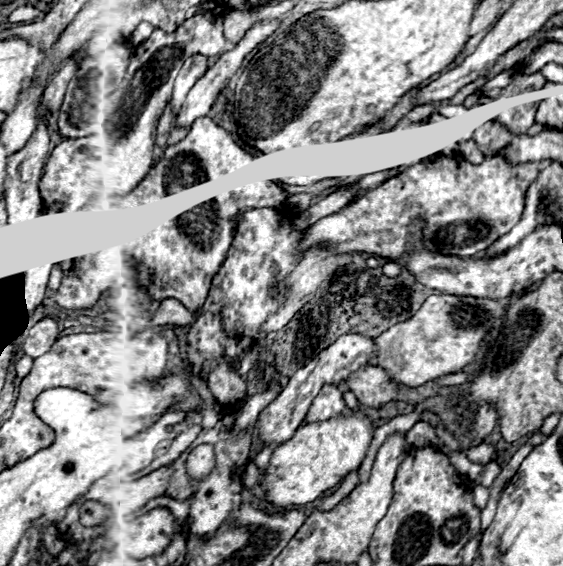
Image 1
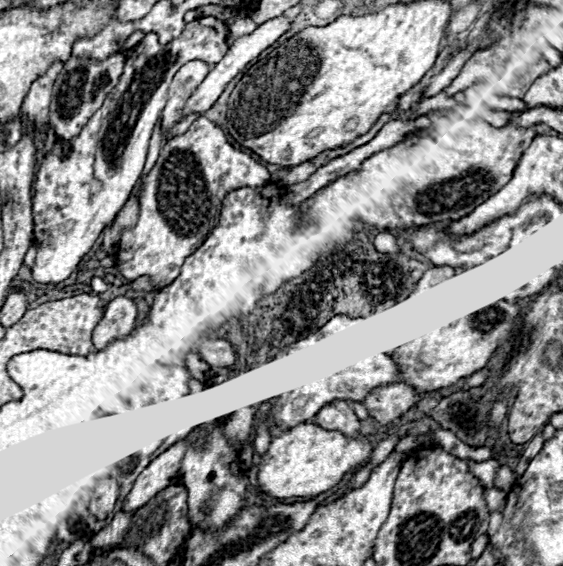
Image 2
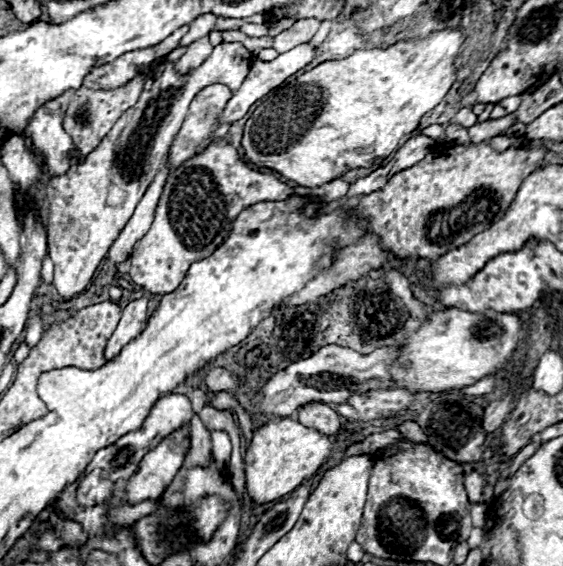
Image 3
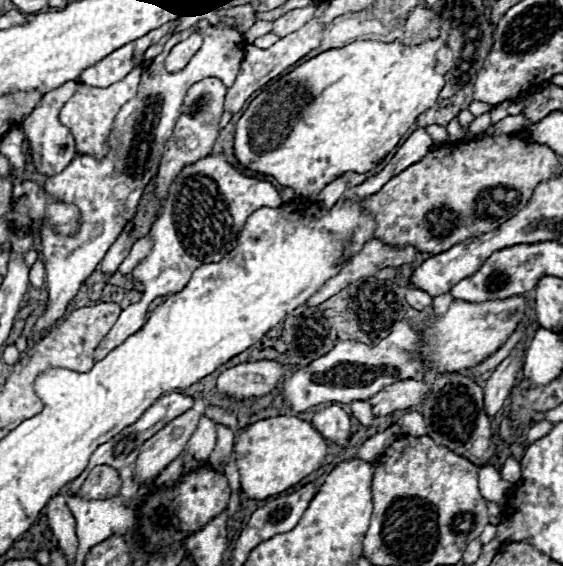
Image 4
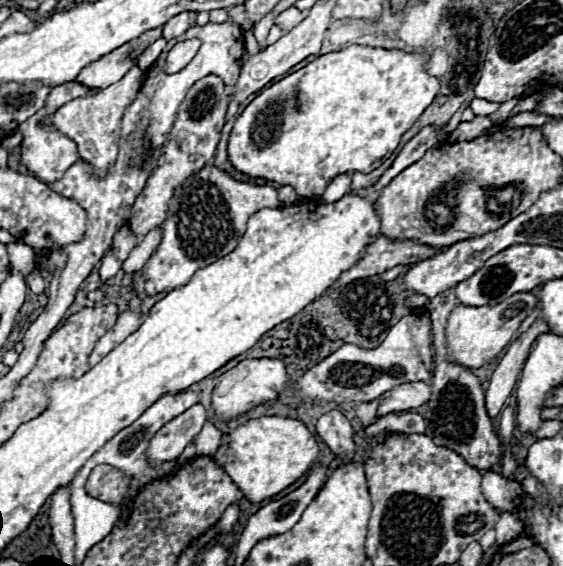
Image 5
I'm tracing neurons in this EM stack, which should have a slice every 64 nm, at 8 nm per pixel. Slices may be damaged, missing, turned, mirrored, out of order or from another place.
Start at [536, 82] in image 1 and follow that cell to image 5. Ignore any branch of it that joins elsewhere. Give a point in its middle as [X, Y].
[559, 105]

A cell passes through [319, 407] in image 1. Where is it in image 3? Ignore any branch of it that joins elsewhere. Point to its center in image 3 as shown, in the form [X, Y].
[317, 416]

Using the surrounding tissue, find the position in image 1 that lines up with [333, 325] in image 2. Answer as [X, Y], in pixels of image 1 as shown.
[340, 343]

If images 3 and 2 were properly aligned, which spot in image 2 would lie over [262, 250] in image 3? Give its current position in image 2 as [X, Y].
[249, 239]

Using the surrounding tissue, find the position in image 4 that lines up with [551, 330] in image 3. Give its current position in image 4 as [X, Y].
[542, 310]

